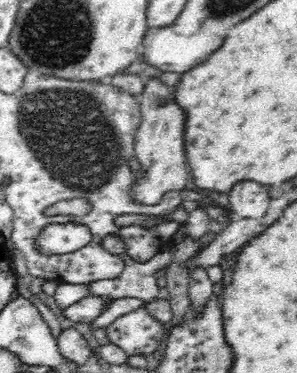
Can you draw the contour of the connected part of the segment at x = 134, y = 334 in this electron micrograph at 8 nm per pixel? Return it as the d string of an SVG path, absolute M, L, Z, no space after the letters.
M144 306L118 317L107 326L110 340L128 354L150 354L163 344L164 325Z

